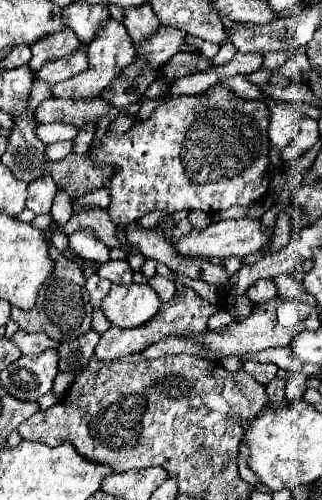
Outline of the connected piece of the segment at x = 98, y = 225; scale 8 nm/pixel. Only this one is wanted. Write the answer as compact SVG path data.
M92 209L92 211L80 211L76 213L66 225L60 225L60 231L70 235L76 229L92 229L108 247L120 247L116 239L116 225L110 221L108 211L104 209Z

